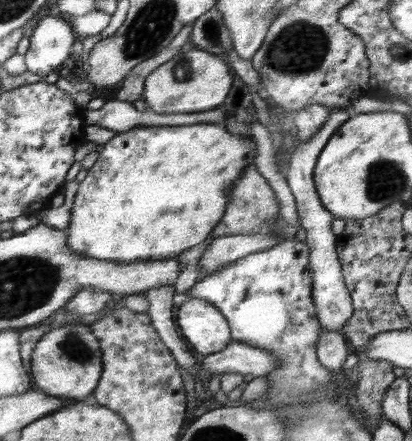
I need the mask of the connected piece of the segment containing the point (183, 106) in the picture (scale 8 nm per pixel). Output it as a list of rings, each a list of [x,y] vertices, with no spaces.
[[[195,47],[187,52],[180,51],[175,57],[153,69],[144,79],[142,98],[145,99],[146,106],[152,111],[155,111],[155,113],[198,113],[219,108],[221,104],[224,104],[224,101],[232,91],[233,83],[235,83],[235,74],[227,61]]]

